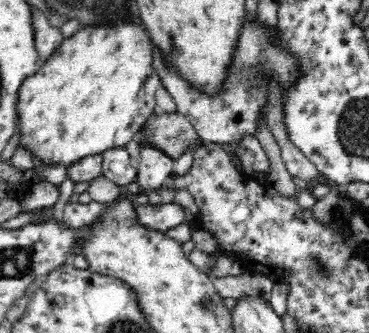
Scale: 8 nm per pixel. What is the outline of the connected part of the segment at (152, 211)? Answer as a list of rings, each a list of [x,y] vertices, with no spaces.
[[[162,203],[160,205],[139,205],[139,220],[156,231],[167,232],[169,229],[185,224],[185,207],[179,203]]]

